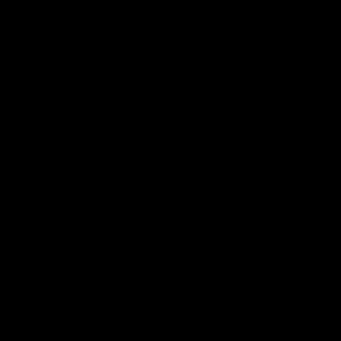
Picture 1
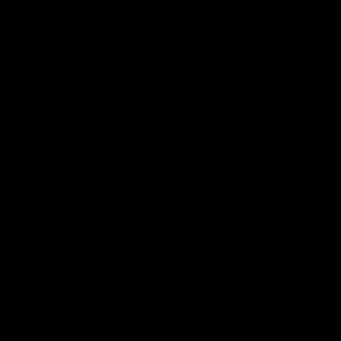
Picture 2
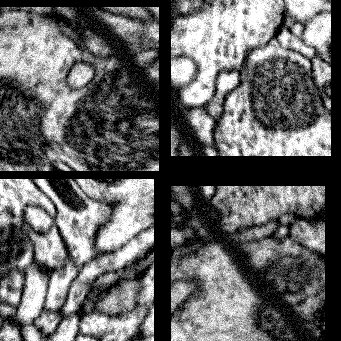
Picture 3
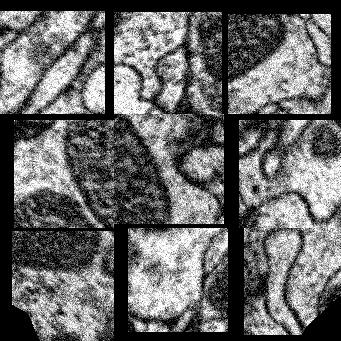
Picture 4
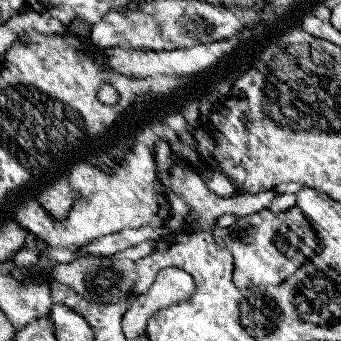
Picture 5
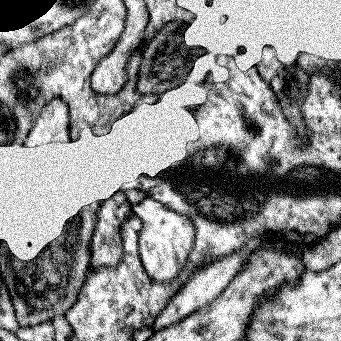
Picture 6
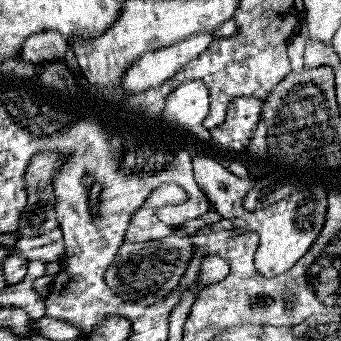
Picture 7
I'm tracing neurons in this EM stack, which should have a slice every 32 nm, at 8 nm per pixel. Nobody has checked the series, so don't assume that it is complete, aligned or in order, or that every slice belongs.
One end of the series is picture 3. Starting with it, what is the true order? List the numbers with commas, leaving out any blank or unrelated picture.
3, 5, 4, 6, 7

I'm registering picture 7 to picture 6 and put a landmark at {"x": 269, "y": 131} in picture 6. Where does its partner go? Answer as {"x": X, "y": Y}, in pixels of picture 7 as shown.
{"x": 72, "y": 182}

